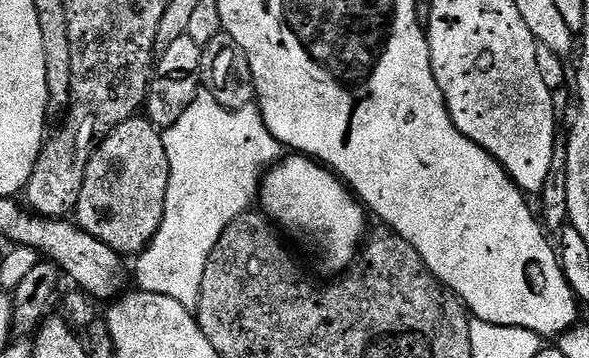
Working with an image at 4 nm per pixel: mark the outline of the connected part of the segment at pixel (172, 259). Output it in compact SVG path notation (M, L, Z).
M207 92L199 96L185 107L185 115L177 119L168 129L162 130L165 153L169 159L169 183L165 195L164 218L156 231L151 244L138 254L133 281L144 293L153 295L169 295L169 299L177 299L181 307L194 311L199 306L201 295L201 279L205 275L205 263L225 227L237 219L237 215L248 212L259 196L259 186L265 170L281 157L279 140L265 127L263 117L254 104L244 109L226 109L210 97Z

